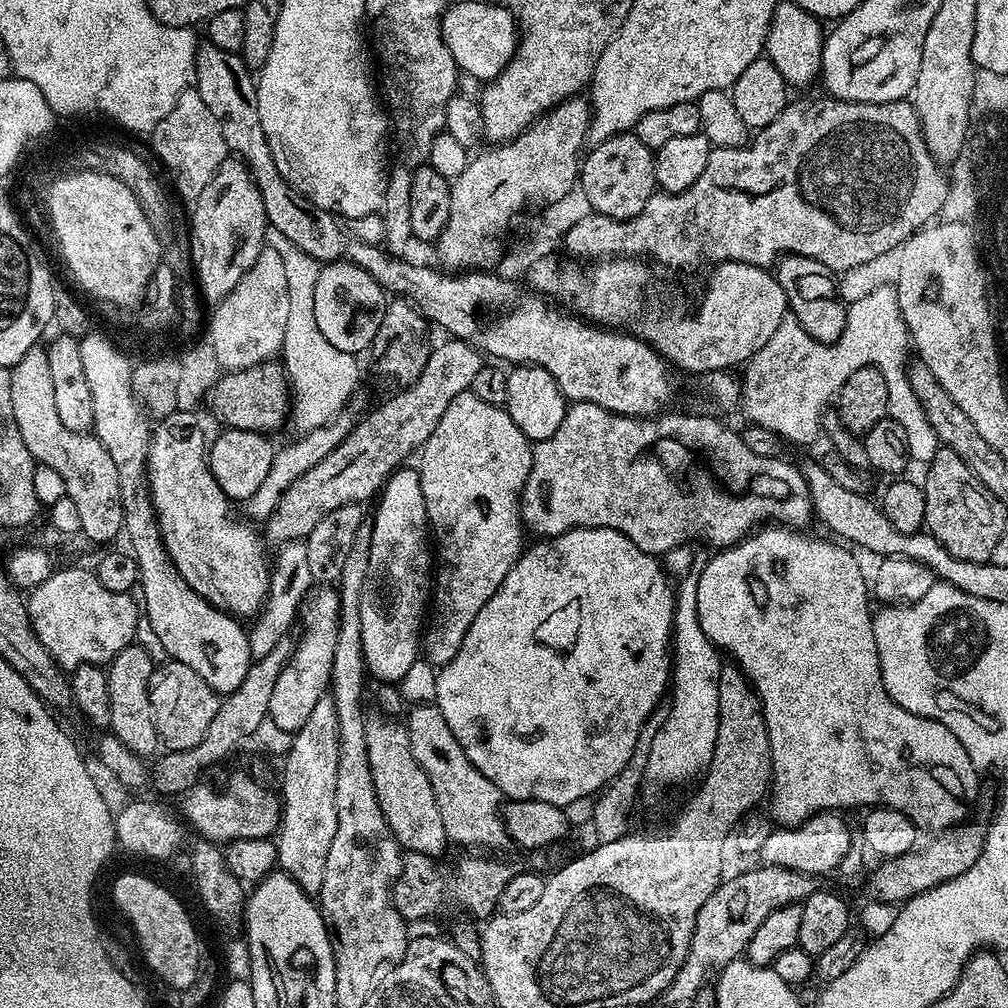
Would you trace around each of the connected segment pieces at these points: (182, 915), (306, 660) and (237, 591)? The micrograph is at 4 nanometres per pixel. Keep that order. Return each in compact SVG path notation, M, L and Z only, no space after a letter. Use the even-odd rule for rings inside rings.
M128 872L113 882L112 900L128 919L145 962L169 984L169 989L189 988L199 973L202 943L183 902L158 881L136 872Z
M316 586L304 598L300 605L298 624L304 627L304 633L300 640L295 641L292 656L288 659L288 665L278 674L278 682L274 682L274 694L270 694L270 710L268 719L274 722L274 726L282 726L282 730L295 734L304 726L307 718L313 713L314 706L330 688L332 680L332 663L334 662L334 642L338 642L338 622L340 621L340 593L332 586Z
M171 412L151 429L146 479L164 548L182 578L229 616L255 617L268 595L270 560L264 557L265 541L262 536L260 541L247 519L232 516L233 505L208 468L204 432L196 425L194 413Z

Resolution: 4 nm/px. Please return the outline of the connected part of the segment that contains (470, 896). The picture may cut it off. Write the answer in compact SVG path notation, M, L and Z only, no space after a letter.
M408 852L400 876L392 884L392 904L405 922L431 920L443 908L461 908L472 916L487 918L497 911L506 882L525 871L520 860L495 860L492 854L460 854L456 864L440 864L439 859L421 852Z

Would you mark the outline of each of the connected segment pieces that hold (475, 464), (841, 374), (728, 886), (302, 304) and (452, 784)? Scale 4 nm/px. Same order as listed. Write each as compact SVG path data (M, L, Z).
M469 390L458 394L458 398L454 398L446 406L446 414L442 414L442 418L438 418L438 426L434 426L434 434L430 434L430 438L424 443L424 447L419 453L421 456L418 471L422 482L422 498L426 498L426 514L431 535L434 537L434 552L438 557L438 563L434 568L434 587L430 592L430 611L427 613L426 627L422 632L422 656L433 666L448 664L450 658L454 658L454 654L458 654L458 646L462 646L462 638L466 638L466 630L470 630L470 622L474 622L474 618L478 618L478 610L482 610L482 606L486 606L486 602L490 602L490 598L494 598L498 586L502 586L502 578L506 578L506 574L510 574L514 562L525 547L525 533L522 531L520 518L520 491L524 489L524 483L530 474L532 449L533 445L524 437L522 430L518 430L518 426L514 426L514 418L510 418L507 407L482 402L482 398L478 398Z
M895 283L870 289L853 304L849 303L847 309L846 326L833 344L810 338L795 316L785 316L766 346L743 365L739 411L744 411L745 418L755 427L766 428L787 443L789 440L792 444L812 444L816 435L821 435L824 414L831 405L828 403L839 397L846 378L859 368L877 368L882 378L886 378L888 416L906 430L909 457L920 466L927 466L941 443L908 381L906 361L910 356L910 337L898 306Z
M778 865L757 866L748 873L729 875L714 890L714 894L706 898L702 910L698 910L688 956L678 974L674 974L674 982L670 982L664 992L663 1003L691 1005L713 974L719 973L731 960L745 955L750 938L770 913L784 905L803 903L816 890L813 882L811 875L779 868Z
M271 226L264 232L267 247L278 250L286 269L286 290L289 291L290 315L286 318L286 338L282 349L284 375L290 385L290 424L296 427L297 433L318 430L326 422L330 422L349 404L348 398L360 384L360 364L355 355L338 350L338 346L330 346L326 338L322 338L322 330L318 330L318 322L314 322L314 285L318 282L321 261L310 258L286 234L274 230Z
M435 703L413 704L407 709L406 727L410 734L410 750L414 750L414 758L418 762L418 766L422 766L422 770L426 770L426 778L430 778L430 786L434 786L434 802L438 802L438 814L442 814L442 826L446 830L449 841L453 845L461 844L461 849L464 850L496 850L492 848L509 847L510 841L508 831L504 825L504 817L502 815L502 797L498 786L494 786L494 782L490 782L490 778L486 778L486 774L479 772L476 767L470 762L470 758L466 758L466 750L462 750L462 746L458 746L458 738L454 738L454 733L451 732L450 726L446 723L446 718L442 718L442 710L438 710Z

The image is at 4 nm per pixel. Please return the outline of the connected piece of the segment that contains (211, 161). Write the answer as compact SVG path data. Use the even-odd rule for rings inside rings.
M194 90L184 92L176 99L174 108L152 127L150 139L157 158L172 175L177 194L187 202L196 201L198 194L206 190L206 182L214 178L218 166L222 166L222 162L230 156L222 130L218 130L218 122L214 122L214 114L210 114L206 102L202 102Z

